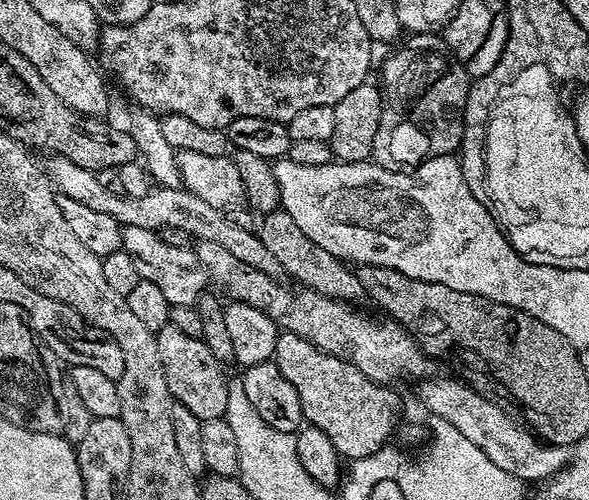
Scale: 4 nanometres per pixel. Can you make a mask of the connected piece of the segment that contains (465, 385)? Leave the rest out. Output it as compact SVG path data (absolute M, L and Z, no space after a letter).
M430 377L422 381L417 390L417 398L425 405L425 410L433 418L447 420L458 432L463 432L475 448L480 448L496 466L503 472L511 472L522 484L539 484L559 472L569 461L571 454L566 447L551 446L541 441L532 430L526 428L520 421L512 422L494 399L480 394L468 382L460 377L436 378Z

